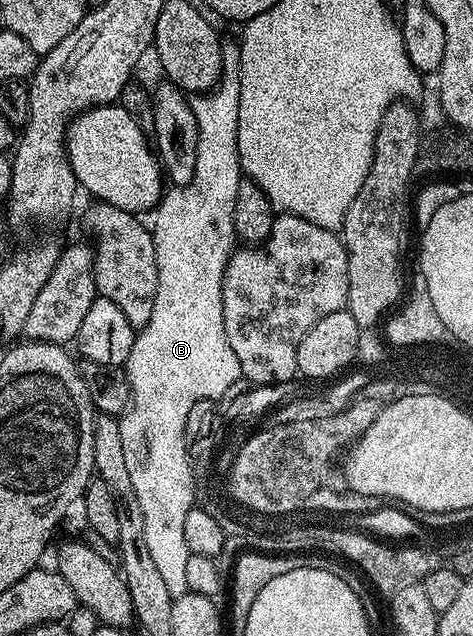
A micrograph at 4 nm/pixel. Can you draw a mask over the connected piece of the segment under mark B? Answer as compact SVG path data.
M227 41L223 43L223 72L219 78L219 83L212 87L210 91L196 94L191 99L191 108L193 109L193 117L197 117L197 166L193 173L193 181L189 181L189 185L184 187L171 187L164 190L158 207L154 208L153 211L155 224L152 222L149 230L153 237L153 249L157 257L157 297L153 301L153 315L149 317L147 324L138 328L133 341L133 349L129 349L125 374L131 386L131 401L129 409L124 411L119 419L121 445L125 449L125 466L129 468L129 481L133 481L133 493L137 497L137 505L141 505L141 513L145 513L145 541L149 544L149 553L153 556L156 568L161 572L161 578L165 580L165 586L169 589L172 597L188 594L185 585L185 568L191 556L191 550L185 545L185 513L189 513L189 509L196 506L196 472L191 471L193 460L188 455L185 445L185 421L189 417L189 409L193 409L193 405L197 405L197 401L205 401L206 399L218 401L225 389L228 389L233 381L241 378L239 362L229 345L229 337L225 337L223 298L221 297L225 269L231 259L232 251L236 250L237 247L237 236L233 225L233 205L237 205L237 185L245 178L237 153L237 109L241 109L241 53L239 52L238 42L232 41L232 43L229 43Z

